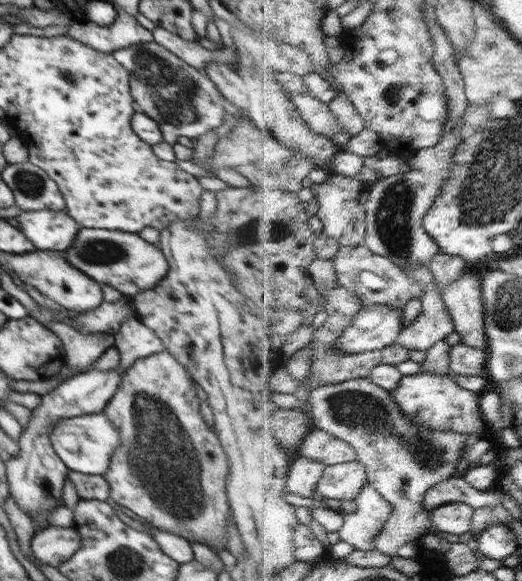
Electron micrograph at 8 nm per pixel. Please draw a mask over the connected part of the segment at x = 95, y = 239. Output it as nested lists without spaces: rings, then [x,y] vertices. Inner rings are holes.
[[[81,228],[77,232],[75,242],[65,253],[68,263],[79,268],[82,273],[89,275],[100,286],[109,285],[117,289],[122,295],[137,297],[144,290],[151,290],[151,287],[158,286],[169,272],[167,257],[163,254],[160,247],[147,243],[145,239],[139,237],[138,233]]]

